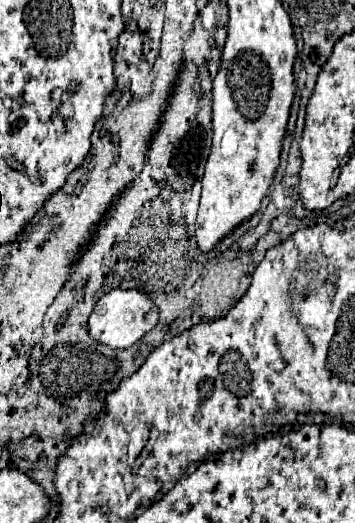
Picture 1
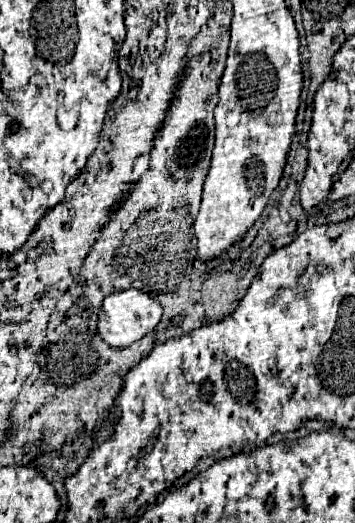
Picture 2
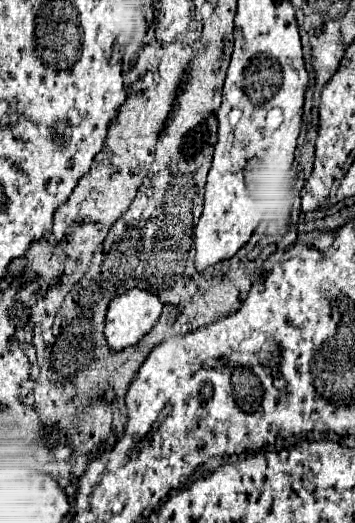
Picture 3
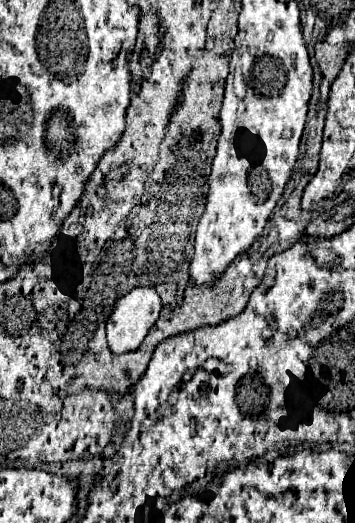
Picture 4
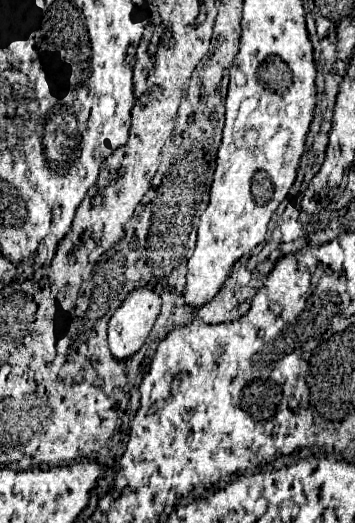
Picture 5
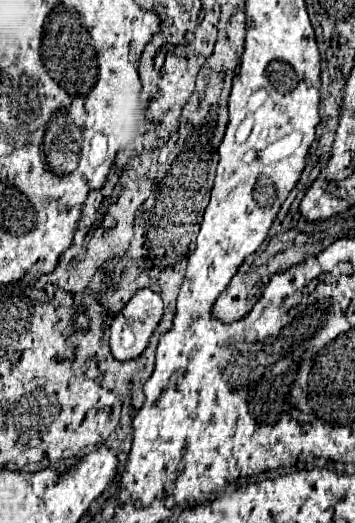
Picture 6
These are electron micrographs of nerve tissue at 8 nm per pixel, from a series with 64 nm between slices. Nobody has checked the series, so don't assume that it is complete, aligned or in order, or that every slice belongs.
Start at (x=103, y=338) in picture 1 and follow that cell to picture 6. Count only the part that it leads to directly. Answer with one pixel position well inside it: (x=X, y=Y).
(x=133, y=329)

